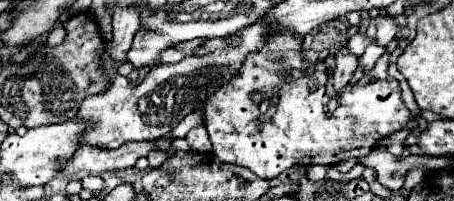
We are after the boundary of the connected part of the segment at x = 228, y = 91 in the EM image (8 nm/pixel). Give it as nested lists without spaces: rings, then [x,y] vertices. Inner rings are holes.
[[[292,32],[272,34],[264,48],[256,54],[250,54],[242,70],[230,84],[216,90],[208,96],[206,120],[208,134],[214,146],[214,156],[226,164],[236,164],[250,168],[260,178],[276,178],[284,170],[300,164],[338,164],[348,158],[366,156],[380,138],[388,136],[392,130],[402,130],[408,122],[410,112],[402,100],[402,90],[398,80],[376,80],[362,86],[346,86],[342,92],[336,112],[332,118],[326,116],[322,106],[322,94],[327,83],[326,65],[308,64],[300,54],[302,38],[296,38]],[[310,82],[316,82],[318,88],[310,88]],[[262,90],[266,94],[278,92],[280,100],[276,114],[262,126],[256,126],[260,116],[258,106],[250,102],[250,94]]]

